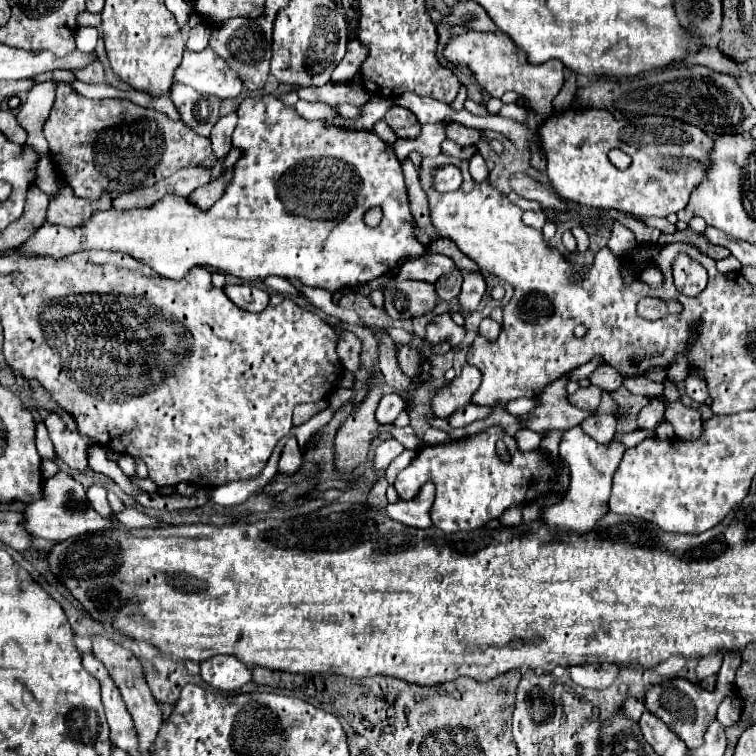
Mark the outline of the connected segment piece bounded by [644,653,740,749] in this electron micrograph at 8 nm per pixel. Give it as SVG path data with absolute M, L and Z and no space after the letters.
M728 653L728 655L724 655L722 667L720 667L720 671L716 675L714 691L700 689L698 685L694 685L690 681L684 681L684 679L670 679L670 681L664 681L662 685L650 687L648 693L646 693L644 705L646 705L646 709L650 713L660 717L668 725L668 729L672 733L676 733L676 737L686 743L688 749L700 747L704 743L704 733L706 733L708 725L712 723L712 719L716 719L718 705L728 697L728 693L732 689L738 665L740 665L740 655L738 653Z

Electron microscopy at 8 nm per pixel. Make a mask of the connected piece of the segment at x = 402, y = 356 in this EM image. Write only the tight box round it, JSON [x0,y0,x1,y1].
[398,347,418,379]

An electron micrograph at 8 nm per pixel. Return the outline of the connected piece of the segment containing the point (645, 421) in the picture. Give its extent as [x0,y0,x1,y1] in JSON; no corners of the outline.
[638,399,666,429]

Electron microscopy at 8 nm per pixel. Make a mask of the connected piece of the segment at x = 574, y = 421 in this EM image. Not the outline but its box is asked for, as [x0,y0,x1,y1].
[520,377,594,431]

